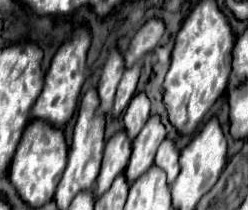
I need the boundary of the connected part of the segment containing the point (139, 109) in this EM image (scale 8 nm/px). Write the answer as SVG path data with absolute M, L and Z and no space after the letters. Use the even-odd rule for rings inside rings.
M138 92L130 100L130 104L128 104L126 112L124 112L124 128L128 130L130 140L134 140L138 136L138 132L142 130L142 126L148 120L148 116L150 116L150 100L146 98L146 94Z

